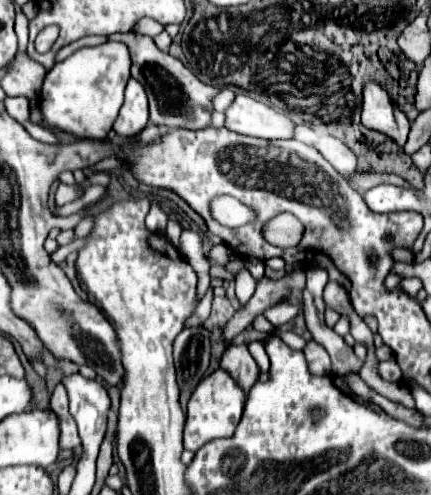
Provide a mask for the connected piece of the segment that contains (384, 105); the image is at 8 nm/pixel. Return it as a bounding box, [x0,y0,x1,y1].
[362,76,410,146]

